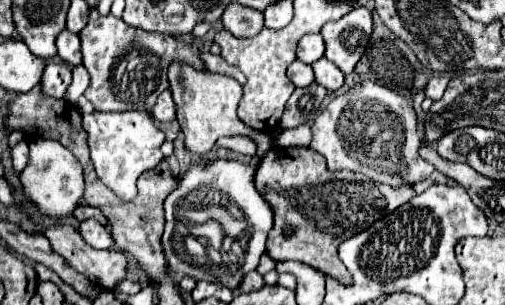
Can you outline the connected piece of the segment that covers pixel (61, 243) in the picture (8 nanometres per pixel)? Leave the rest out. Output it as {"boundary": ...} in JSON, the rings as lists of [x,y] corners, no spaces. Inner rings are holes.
{"boundary":[[[49,226],[45,236],[49,238],[53,250],[63,256],[69,266],[87,276],[91,282],[103,288],[113,288],[125,278],[127,260],[123,252],[93,250],[71,226]]]}

